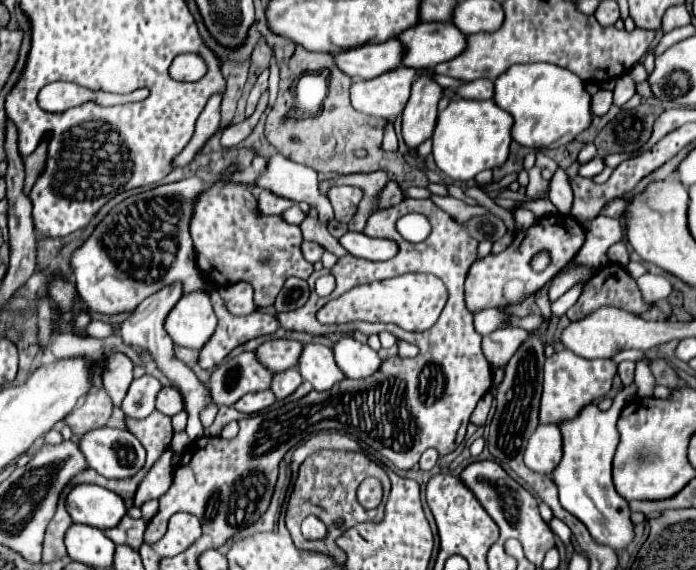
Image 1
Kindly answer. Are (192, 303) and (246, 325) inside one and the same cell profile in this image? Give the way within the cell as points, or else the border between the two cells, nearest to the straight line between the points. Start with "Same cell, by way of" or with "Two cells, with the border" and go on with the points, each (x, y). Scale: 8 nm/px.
Two cells, with the border (199, 352), (203, 349), (203, 346), (207, 345), (207, 342), (213, 337), (217, 329), (217, 315), (209, 298), (210, 291), (216, 289)

